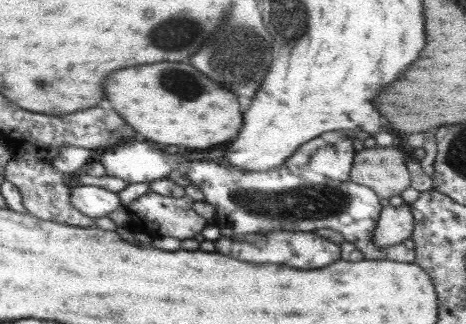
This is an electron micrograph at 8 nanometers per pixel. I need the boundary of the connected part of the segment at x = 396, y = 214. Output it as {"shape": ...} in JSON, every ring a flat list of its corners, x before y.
{"shape":[[403,203,398,207,384,206,380,210,372,241,376,247,402,244,404,239,411,236,412,229,412,212,408,204]]}

